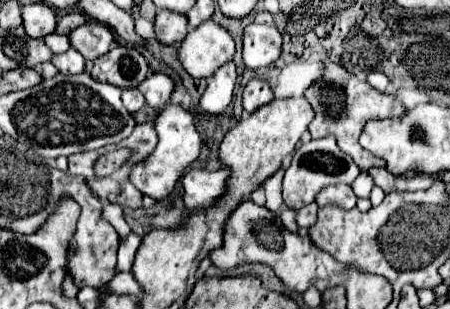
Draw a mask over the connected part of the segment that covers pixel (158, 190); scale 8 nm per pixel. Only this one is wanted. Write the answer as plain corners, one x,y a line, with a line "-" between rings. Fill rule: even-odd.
169,102
155,116
155,132
159,136
157,146
153,148
153,152
145,160
137,162
131,168
129,180
131,180
131,184
141,194
151,196
153,200
161,202
161,200
165,200
173,192
173,188
175,188
175,184
177,184
183,168
189,166
199,156
199,150
201,150
201,134
195,128
195,116
189,110
185,110
181,104
173,104
173,102

